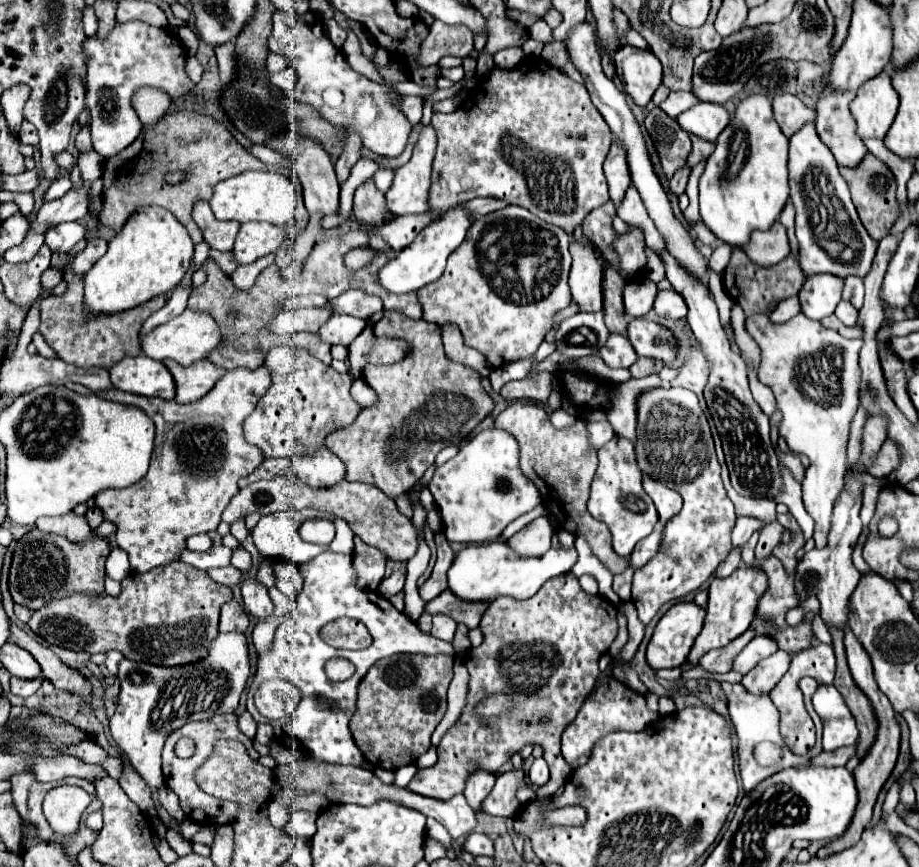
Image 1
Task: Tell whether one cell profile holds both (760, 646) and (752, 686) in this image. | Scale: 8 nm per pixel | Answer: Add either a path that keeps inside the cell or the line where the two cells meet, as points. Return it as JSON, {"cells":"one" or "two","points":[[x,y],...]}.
{"cells":"two","points":[[744,676],[763,659],[776,653],[778,649]]}

